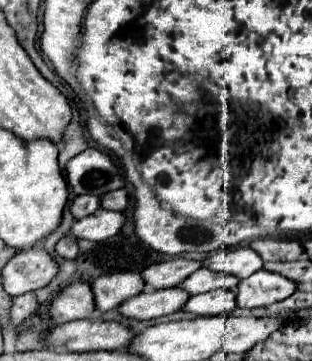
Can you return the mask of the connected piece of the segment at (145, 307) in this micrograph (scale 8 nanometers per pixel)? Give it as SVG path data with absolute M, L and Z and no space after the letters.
M180 288L166 290L144 290L134 298L128 298L118 306L124 318L132 320L154 320L180 310L190 296Z

